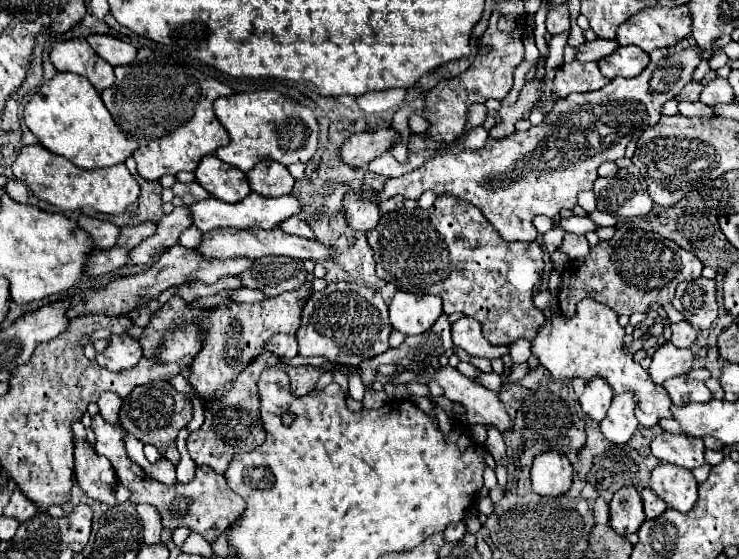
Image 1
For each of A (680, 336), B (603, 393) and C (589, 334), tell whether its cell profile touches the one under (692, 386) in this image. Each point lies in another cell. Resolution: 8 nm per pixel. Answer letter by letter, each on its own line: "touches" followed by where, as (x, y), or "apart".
A: apart
B: apart
C: touches (667, 394)

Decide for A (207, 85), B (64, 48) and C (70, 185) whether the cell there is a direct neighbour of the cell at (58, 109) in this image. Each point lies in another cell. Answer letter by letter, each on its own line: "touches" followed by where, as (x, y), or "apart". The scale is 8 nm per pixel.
A: touches (117, 124)
B: touches (83, 77)
C: touches (73, 163)

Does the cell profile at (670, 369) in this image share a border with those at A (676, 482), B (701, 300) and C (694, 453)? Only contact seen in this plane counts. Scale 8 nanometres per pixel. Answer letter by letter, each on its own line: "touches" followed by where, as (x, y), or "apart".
A: apart
B: apart
C: apart

